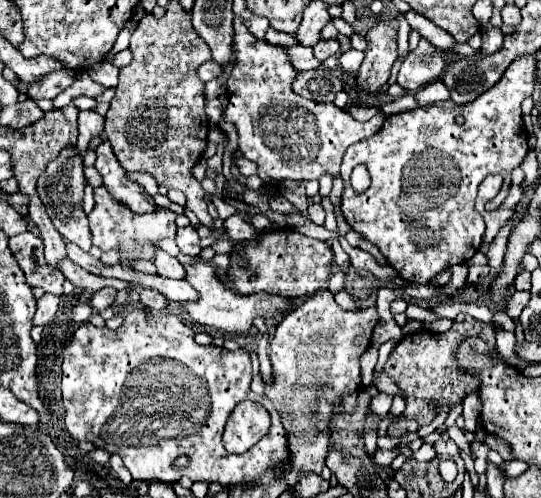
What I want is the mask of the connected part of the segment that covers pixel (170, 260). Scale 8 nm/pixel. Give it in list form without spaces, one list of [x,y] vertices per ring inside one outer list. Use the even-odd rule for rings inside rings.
[[[159,251],[155,255],[155,265],[157,265],[157,273],[163,277],[171,277],[171,279],[183,279],[185,277],[185,267],[171,255],[167,255],[165,251]]]

